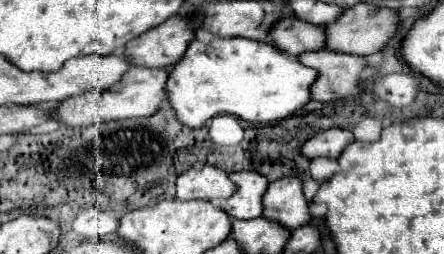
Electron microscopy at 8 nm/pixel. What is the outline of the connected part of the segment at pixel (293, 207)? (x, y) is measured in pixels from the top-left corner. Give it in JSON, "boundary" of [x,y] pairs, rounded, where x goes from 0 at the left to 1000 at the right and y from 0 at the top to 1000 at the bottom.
{"boundary":[[[667,693],[613,717],[590,780],[590,850],[662,906],[698,874],[694,787],[680,764],[680,709]]]}

